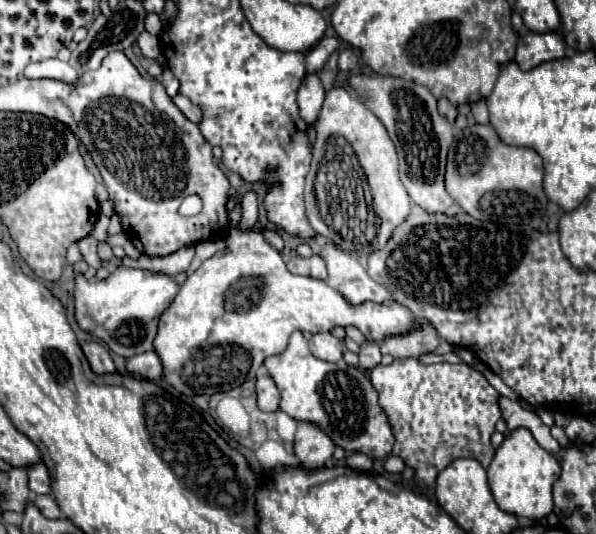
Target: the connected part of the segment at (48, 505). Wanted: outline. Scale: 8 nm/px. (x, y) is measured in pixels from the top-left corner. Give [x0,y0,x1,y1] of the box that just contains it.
[33,494,61,518]

